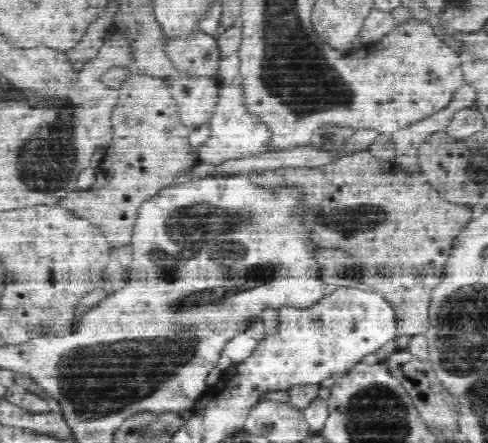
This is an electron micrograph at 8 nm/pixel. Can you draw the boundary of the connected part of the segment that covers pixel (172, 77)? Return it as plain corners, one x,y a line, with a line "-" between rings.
176,68
163,78
181,122
188,128
207,124
215,110
218,76
195,76

